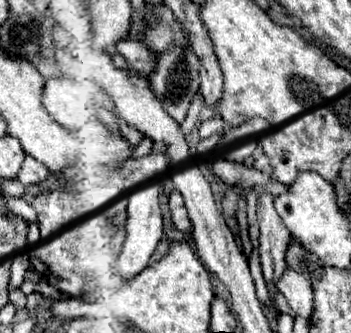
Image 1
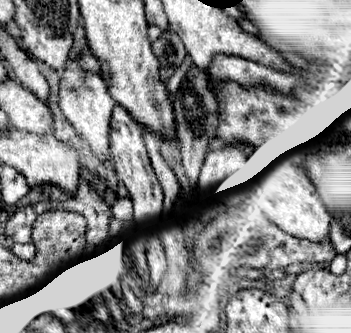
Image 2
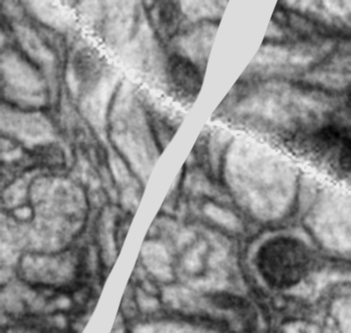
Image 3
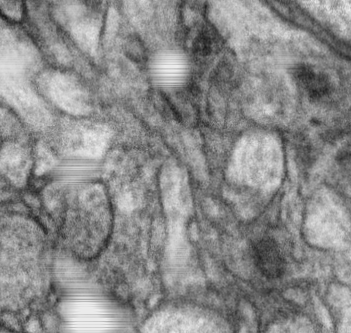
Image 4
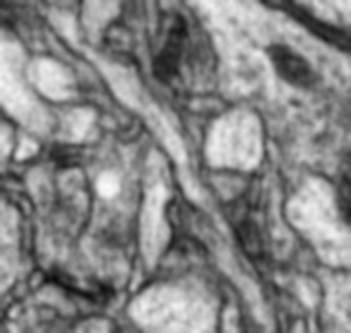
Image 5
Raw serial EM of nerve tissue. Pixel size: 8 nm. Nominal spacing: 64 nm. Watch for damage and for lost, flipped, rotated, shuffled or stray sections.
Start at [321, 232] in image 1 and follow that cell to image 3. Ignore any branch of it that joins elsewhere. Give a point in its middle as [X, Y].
[336, 220]

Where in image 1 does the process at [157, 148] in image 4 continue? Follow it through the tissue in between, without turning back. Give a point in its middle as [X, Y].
[145, 224]

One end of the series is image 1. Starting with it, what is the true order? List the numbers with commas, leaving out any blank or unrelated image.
1, 5, 4, 2, 3

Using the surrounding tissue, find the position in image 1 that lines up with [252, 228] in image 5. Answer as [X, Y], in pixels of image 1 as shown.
[242, 220]

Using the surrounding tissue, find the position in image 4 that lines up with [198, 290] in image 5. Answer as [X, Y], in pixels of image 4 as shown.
[217, 307]

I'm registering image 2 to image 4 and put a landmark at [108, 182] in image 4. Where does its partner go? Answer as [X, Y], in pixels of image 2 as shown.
[83, 212]

